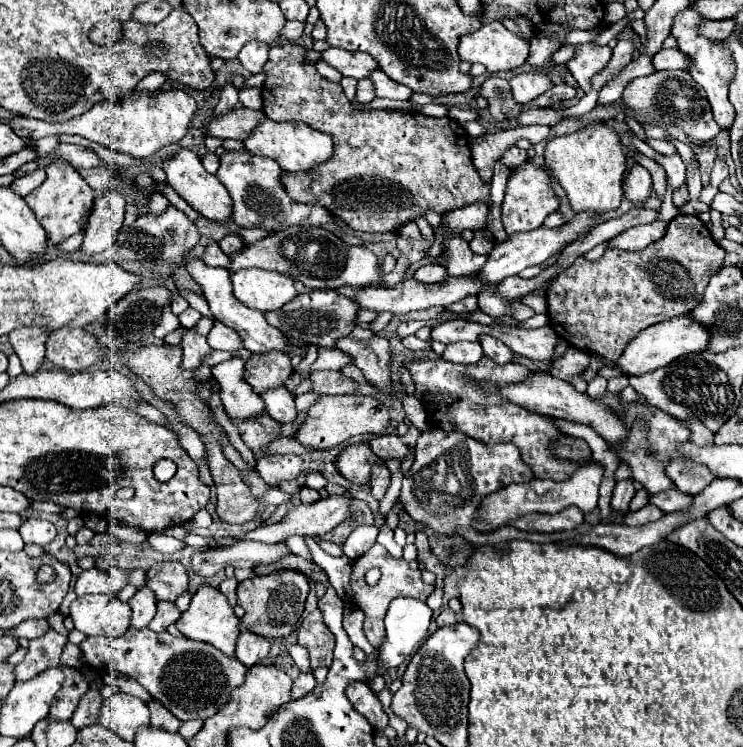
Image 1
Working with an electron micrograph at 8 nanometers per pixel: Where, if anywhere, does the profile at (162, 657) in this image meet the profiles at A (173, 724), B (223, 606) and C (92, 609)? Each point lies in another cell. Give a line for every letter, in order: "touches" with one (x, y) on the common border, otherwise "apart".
A: touches (167, 709)
B: touches (209, 643)
C: touches (108, 635)

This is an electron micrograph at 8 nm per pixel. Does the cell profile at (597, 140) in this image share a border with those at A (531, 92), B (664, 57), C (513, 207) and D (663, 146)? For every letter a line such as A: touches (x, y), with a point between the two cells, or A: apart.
A: apart
B: apart
C: touches (547, 171)
D: apart

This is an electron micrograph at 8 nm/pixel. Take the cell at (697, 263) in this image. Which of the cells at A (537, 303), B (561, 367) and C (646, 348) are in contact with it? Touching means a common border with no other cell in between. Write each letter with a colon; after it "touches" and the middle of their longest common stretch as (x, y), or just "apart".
A: touches (546, 304)
B: touches (581, 348)
C: touches (647, 327)

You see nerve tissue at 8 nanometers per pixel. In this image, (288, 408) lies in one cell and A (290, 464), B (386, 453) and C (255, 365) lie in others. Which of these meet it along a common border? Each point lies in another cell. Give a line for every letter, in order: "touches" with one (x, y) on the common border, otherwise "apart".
A: apart
B: apart
C: touches (271, 387)

